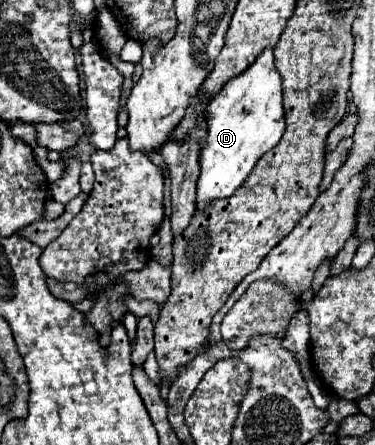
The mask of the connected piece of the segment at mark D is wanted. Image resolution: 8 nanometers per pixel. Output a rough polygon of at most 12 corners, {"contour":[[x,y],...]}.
{"contour":[[266,48],[204,112],[196,210],[230,198],[284,134]]}

